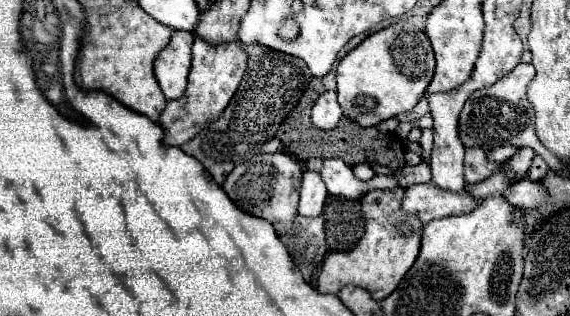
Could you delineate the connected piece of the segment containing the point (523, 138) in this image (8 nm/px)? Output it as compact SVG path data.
M519 64L511 74L507 74L505 78L501 78L499 82L495 82L489 88L483 90L475 90L461 114L459 114L459 138L463 142L465 148L483 148L483 150L491 150L497 146L531 146L533 150L537 150L537 154L543 158L549 150L545 150L535 134L535 124L533 124L533 108L529 106L527 98L525 98L525 90L529 86L529 82L533 80L535 70L531 64Z

